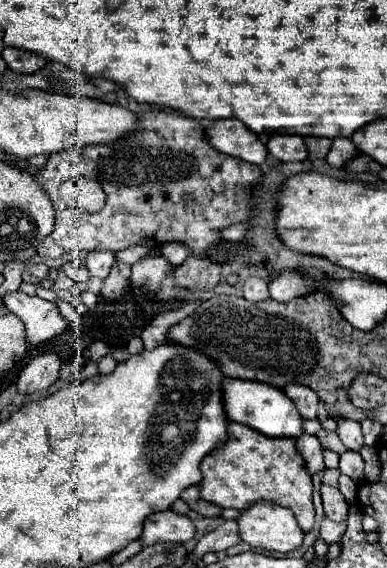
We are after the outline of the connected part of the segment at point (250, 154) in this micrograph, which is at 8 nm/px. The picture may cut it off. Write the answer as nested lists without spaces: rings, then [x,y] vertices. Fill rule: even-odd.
[[[239,119],[215,121],[209,129],[205,129],[205,133],[209,133],[213,147],[225,151],[227,155],[241,157],[255,165],[261,165],[267,159],[267,145]]]

